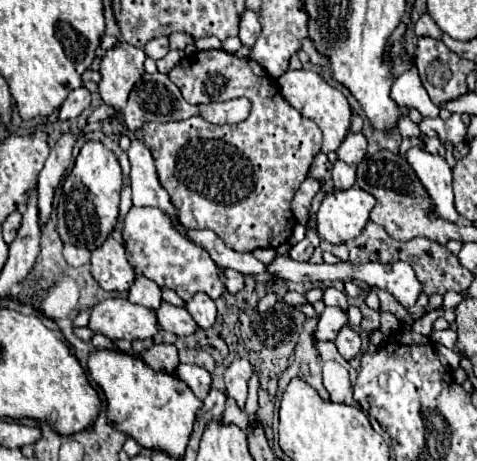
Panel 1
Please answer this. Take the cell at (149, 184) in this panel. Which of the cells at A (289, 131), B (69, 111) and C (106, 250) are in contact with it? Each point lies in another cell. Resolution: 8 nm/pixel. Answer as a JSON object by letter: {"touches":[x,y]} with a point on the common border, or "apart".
{"A":{"touches":[157,175]},"B":"apart","C":"apart"}

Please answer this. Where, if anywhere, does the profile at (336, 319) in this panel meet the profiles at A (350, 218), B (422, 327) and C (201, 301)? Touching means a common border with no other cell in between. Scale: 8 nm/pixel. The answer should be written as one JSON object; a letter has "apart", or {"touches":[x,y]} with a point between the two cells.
{"A":"apart","B":"apart","C":"apart"}

